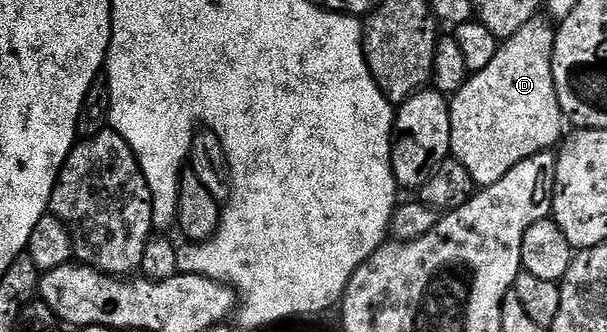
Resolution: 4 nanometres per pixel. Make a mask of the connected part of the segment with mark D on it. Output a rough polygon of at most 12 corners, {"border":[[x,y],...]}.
{"border":[[529,19],[449,100],[485,189],[557,148],[555,28]]}

